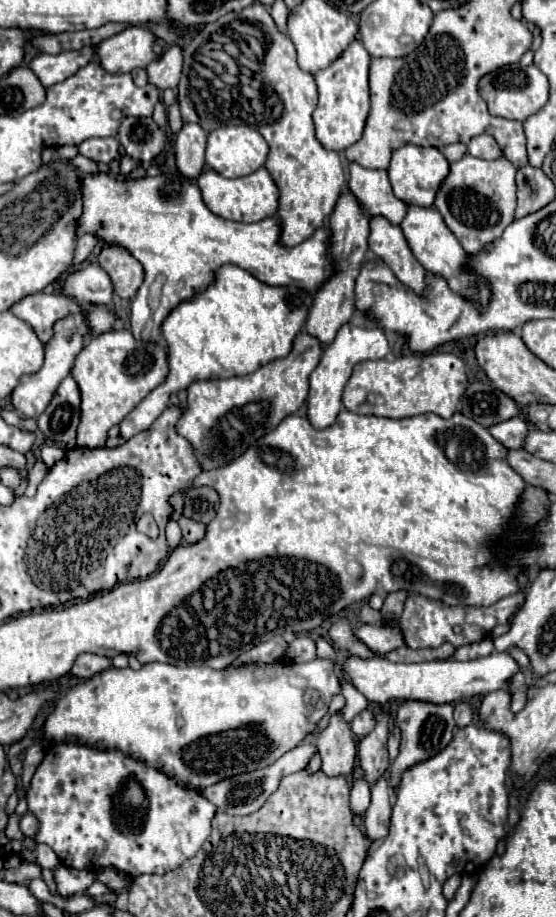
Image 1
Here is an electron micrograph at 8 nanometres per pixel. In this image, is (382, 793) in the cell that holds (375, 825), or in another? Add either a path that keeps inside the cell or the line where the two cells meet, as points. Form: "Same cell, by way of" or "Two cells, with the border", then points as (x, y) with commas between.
Same cell, by way of (374, 819)

